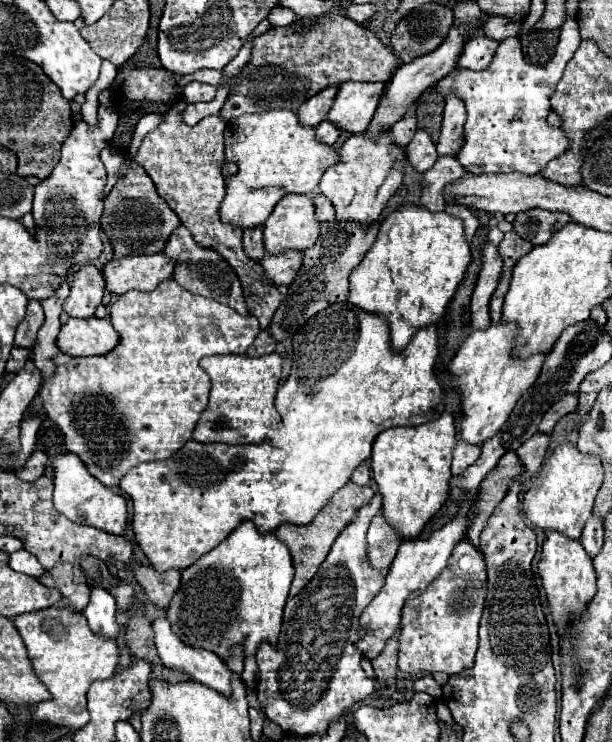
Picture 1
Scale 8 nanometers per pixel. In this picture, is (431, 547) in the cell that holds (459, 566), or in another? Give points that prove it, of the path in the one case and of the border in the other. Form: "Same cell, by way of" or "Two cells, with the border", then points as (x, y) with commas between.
Two cells, with the border (410, 599), (422, 594), (430, 585), (430, 582), (438, 577), (438, 574), (449, 564), (450, 556), (456, 544), (461, 543), (466, 538)

